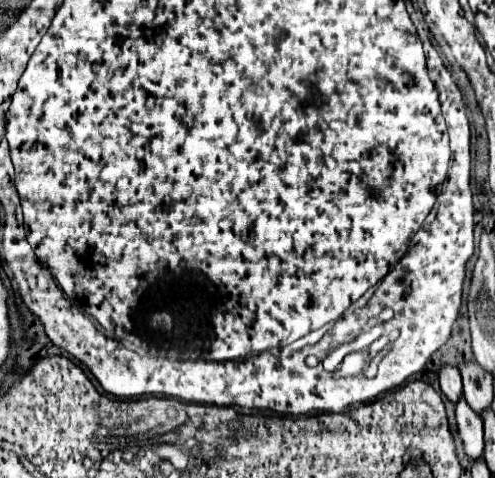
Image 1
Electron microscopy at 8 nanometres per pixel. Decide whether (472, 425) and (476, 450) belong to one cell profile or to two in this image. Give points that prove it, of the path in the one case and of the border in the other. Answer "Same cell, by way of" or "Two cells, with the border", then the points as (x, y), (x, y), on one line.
Same cell, by way of (477, 437)

